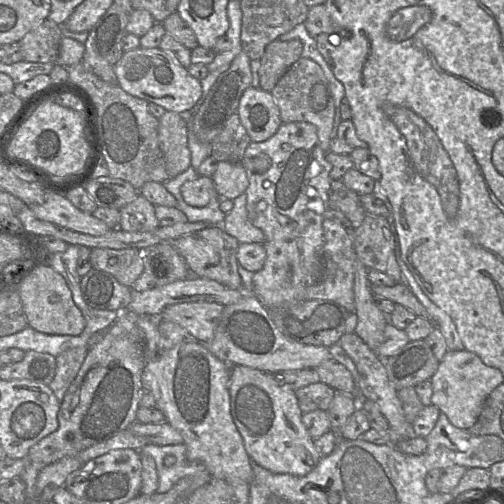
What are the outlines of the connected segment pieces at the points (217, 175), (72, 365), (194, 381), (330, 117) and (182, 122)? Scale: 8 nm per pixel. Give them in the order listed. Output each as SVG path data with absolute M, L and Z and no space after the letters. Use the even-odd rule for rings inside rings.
M218 162L216 171L211 178L217 194L230 200L244 194L249 186L246 170L240 162Z
M84 345L64 351L55 357L56 372L49 387L59 402L63 400L67 389L77 376L87 351L88 346Z
M193 339L185 340L147 361L141 380L142 387L153 394L156 408L165 415L167 422L181 434L189 461L204 464L214 479L240 479L250 484L253 480L251 459L231 415L230 377L230 365L213 355L206 344Z
M299 58L281 77L271 91L279 108L282 123L308 122L317 129L319 145L330 151L331 131L334 123L335 104L331 86L321 67L309 58Z
M166 111L159 118L158 141L169 179L175 178L191 166L187 122L182 115Z

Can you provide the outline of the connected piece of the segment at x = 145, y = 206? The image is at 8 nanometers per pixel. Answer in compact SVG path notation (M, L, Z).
M143 195L122 207L120 229L127 232L148 232L160 226L155 215L155 206Z

